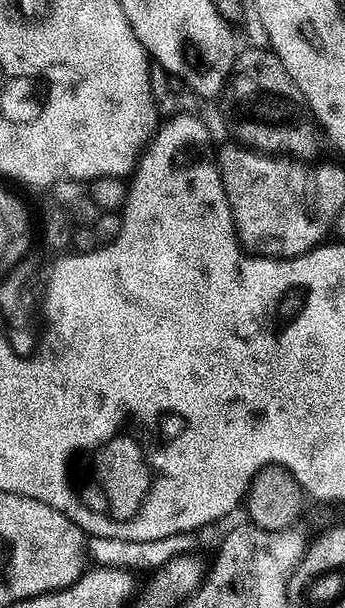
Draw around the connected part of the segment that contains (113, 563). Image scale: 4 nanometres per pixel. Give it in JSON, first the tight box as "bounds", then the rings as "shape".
{"bounds":[87,505,249,572],"shape":[[[238,505],[217,519],[216,523],[206,523],[198,532],[180,531],[176,534],[170,534],[166,538],[152,539],[149,542],[129,542],[127,539],[118,538],[100,538],[91,536],[87,539],[87,553],[91,561],[104,568],[123,568],[126,571],[140,572],[147,570],[153,572],[168,562],[172,557],[188,554],[195,551],[200,544],[204,548],[217,549],[224,538],[235,528],[234,522],[244,522],[249,519],[245,507]]]}

